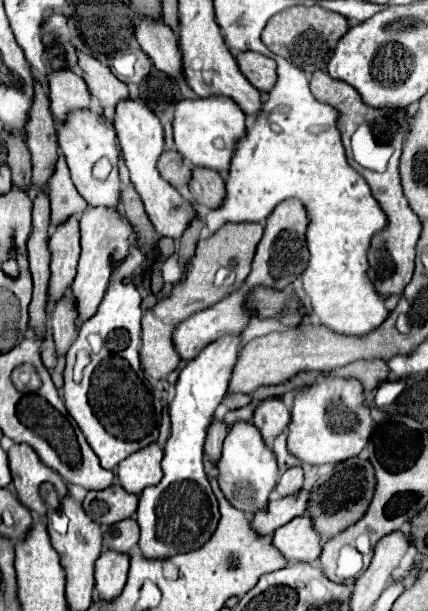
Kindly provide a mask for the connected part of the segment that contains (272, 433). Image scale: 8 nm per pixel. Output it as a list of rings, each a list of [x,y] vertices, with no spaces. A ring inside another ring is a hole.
[[[267,398],[255,406],[253,422],[261,430],[263,440],[271,444],[271,440],[287,428],[289,410],[281,398]]]

